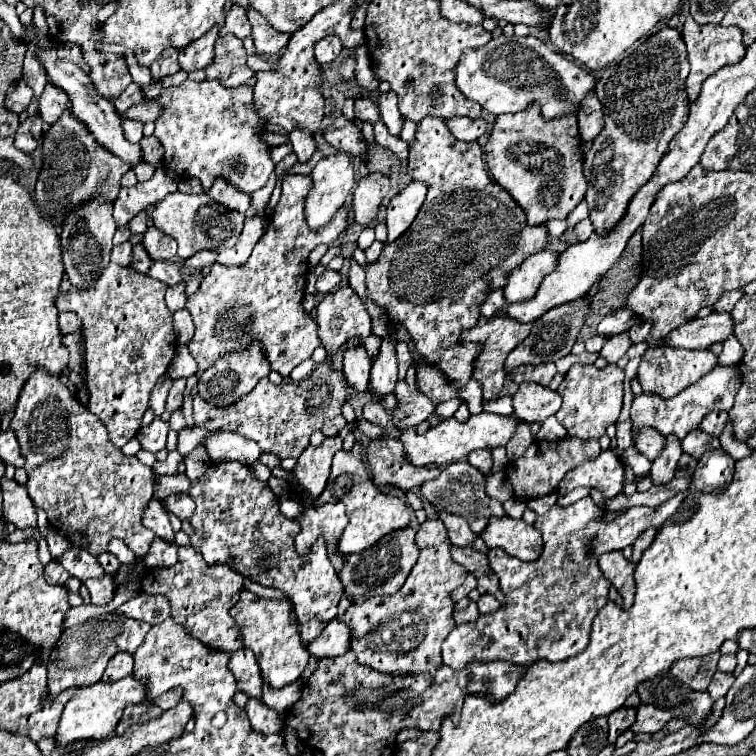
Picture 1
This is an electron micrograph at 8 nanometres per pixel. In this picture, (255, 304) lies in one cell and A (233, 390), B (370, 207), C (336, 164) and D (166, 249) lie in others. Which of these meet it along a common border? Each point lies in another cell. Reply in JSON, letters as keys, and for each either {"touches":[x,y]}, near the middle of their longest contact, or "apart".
{"A":{"touches":[242,351]},"B":{"touches":[350,210]},"C":{"touches":[305,212]},"D":"apart"}

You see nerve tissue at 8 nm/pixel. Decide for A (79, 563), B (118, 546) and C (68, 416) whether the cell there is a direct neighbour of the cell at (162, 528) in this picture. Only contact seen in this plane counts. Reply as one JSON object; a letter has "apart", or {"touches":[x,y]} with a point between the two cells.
{"A":"apart","B":"apart","C":{"touches":[141,518]}}

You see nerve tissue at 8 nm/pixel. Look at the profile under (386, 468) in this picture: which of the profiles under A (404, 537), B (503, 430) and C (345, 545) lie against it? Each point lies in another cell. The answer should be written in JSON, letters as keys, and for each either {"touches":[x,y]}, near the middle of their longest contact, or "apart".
{"A":"apart","B":{"touches":[411,462]},"C":{"touches":[374,484]}}

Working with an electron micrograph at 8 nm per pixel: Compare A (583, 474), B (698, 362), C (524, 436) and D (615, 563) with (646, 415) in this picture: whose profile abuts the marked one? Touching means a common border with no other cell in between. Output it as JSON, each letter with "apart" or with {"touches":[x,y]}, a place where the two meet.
{"A":"apart","B":{"touches":[679,392]},"C":"apart","D":"apart"}

